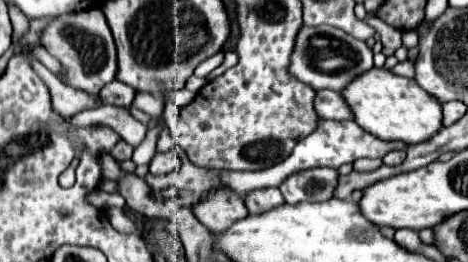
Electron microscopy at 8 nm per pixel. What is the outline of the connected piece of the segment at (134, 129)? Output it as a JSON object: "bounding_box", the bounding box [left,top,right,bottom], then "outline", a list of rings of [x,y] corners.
{"bounding_box":[70,105,146,147],"outline":[[[102,105],[98,109],[80,111],[74,117],[70,117],[70,127],[80,129],[88,125],[110,125],[124,141],[128,141],[132,147],[138,147],[146,135],[146,125],[136,121],[128,109],[114,107],[114,105]]]}

